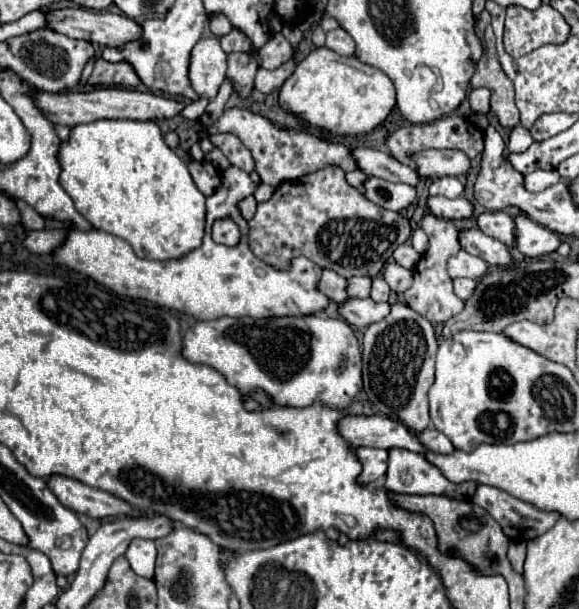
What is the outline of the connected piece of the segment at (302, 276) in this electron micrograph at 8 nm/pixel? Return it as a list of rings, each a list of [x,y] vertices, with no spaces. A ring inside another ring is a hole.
[[[228,166],[226,170],[222,170],[220,186],[214,190],[212,196],[206,198],[206,232],[200,248],[194,248],[176,260],[138,258],[130,244],[122,238],[96,228],[82,232],[74,226],[70,228],[68,238],[56,252],[54,260],[90,276],[92,280],[120,296],[150,300],[158,306],[186,312],[196,320],[212,320],[222,316],[308,316],[322,312],[328,306],[328,298],[318,290],[322,274],[322,268],[318,264],[300,256],[292,262],[290,270],[280,272],[260,262],[248,248],[248,222],[242,218],[238,204],[246,196],[254,194],[254,190],[256,186],[244,170],[236,166]],[[226,216],[232,216],[242,232],[242,238],[234,248],[214,244],[210,236],[212,222]]]

